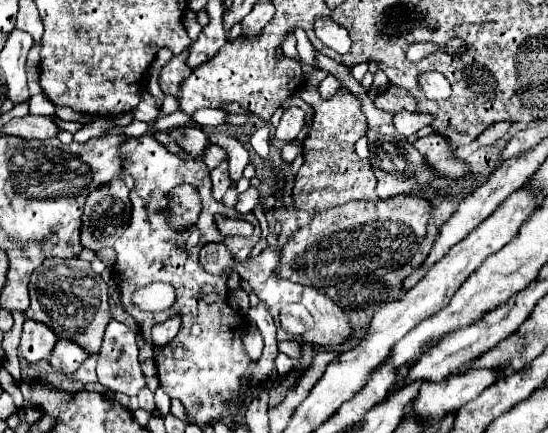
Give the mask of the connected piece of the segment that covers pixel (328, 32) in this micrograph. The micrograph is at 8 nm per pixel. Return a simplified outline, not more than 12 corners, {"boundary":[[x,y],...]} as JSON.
{"boundary":[[330,18],[315,22],[315,34],[339,54],[351,48],[347,30]]}

